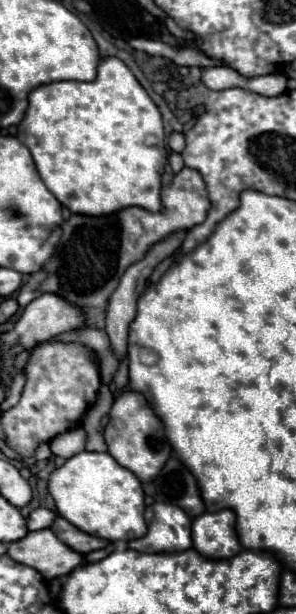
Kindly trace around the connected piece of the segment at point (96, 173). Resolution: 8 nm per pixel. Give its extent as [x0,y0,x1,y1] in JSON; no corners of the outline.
[17,59,167,215]

